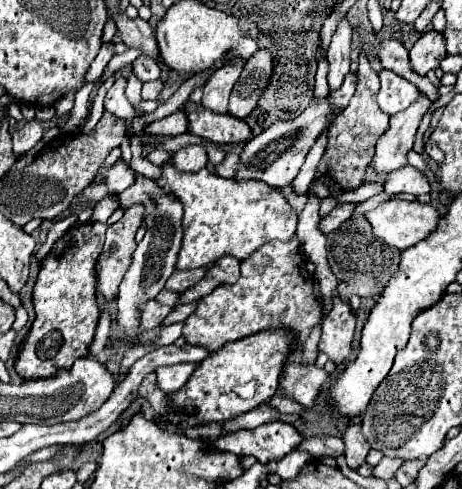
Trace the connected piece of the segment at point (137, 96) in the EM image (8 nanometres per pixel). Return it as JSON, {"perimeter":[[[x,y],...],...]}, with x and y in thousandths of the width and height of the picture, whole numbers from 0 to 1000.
{"perimeter":[[[284,145],[275,157],[275,174],[271,174],[271,194],[284,211],[301,211],[305,207],[305,166],[292,157],[292,149]]]}

